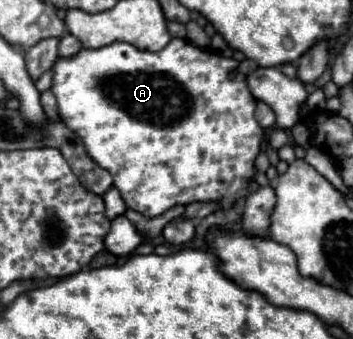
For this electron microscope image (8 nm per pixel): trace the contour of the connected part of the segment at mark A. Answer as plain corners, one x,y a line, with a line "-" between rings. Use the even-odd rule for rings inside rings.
172,38
168,42
168,46
162,48
160,52
138,50
126,42
120,42
120,44
114,42
114,44
98,48
98,50
82,48
78,54
74,54
74,58
60,58
58,56
56,62
52,64
52,72
54,72
54,76
52,76
52,88
50,90
56,96
56,106
58,106
58,114
60,114
62,122
70,130
74,130
74,134
78,134
82,138
90,158
94,158
94,162
98,162
98,166
102,166
104,170
108,170
112,174
114,188
118,188
126,206
144,214
146,218
160,216
176,204
186,206
190,202
220,202
224,206
230,206
230,204
234,204
238,190
246,188
246,184
252,180
254,158
260,152
260,142
262,142
264,130
260,128
260,124
254,118
256,100
246,86
246,76
238,70
238,60
226,58
226,56
212,52
212,50
202,50
194,44
190,44
188,40

